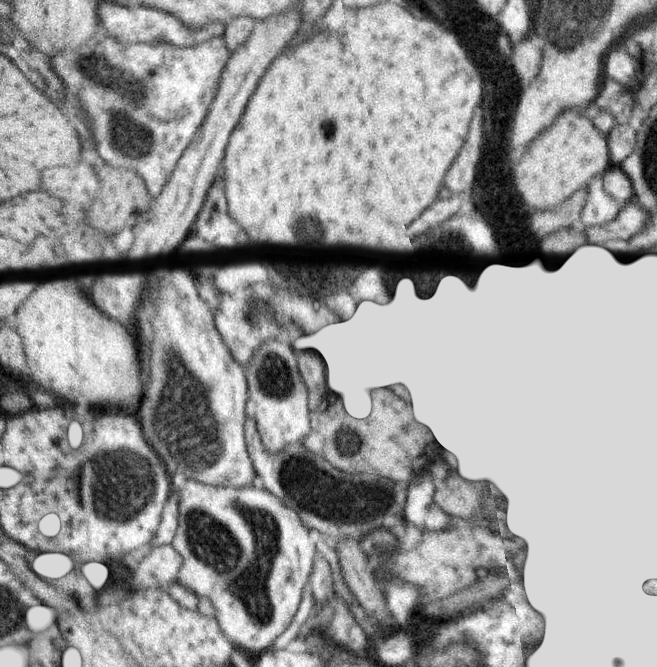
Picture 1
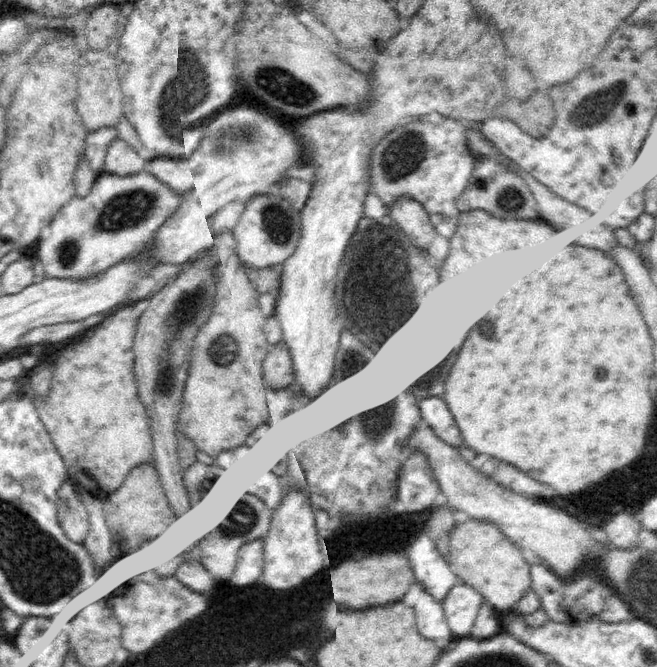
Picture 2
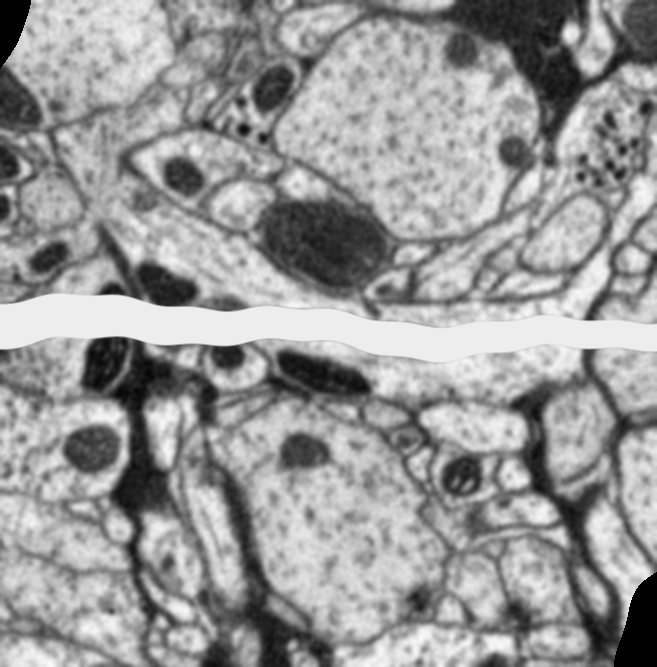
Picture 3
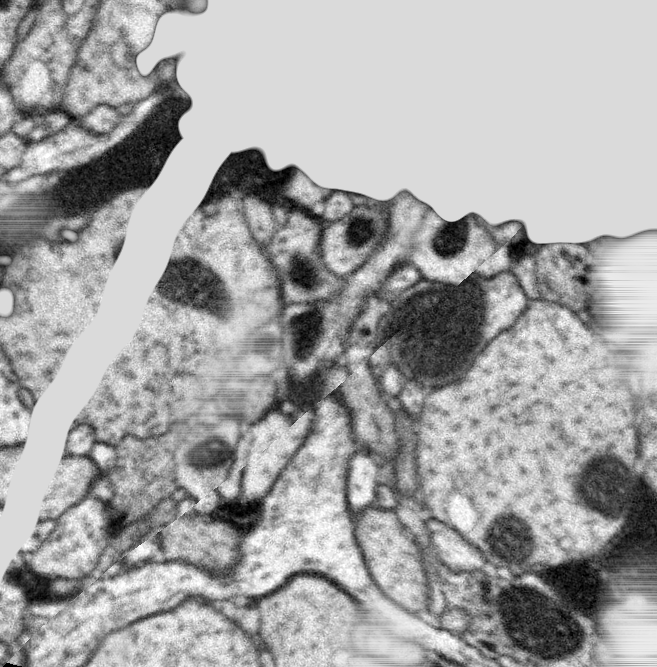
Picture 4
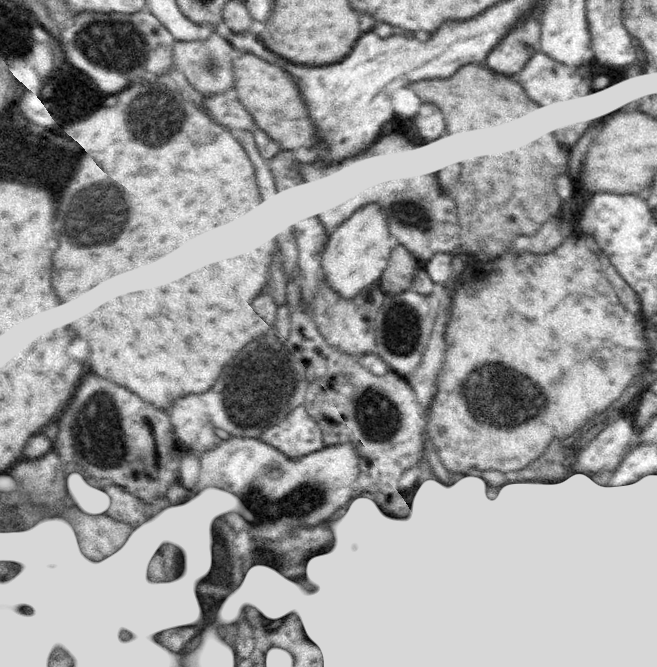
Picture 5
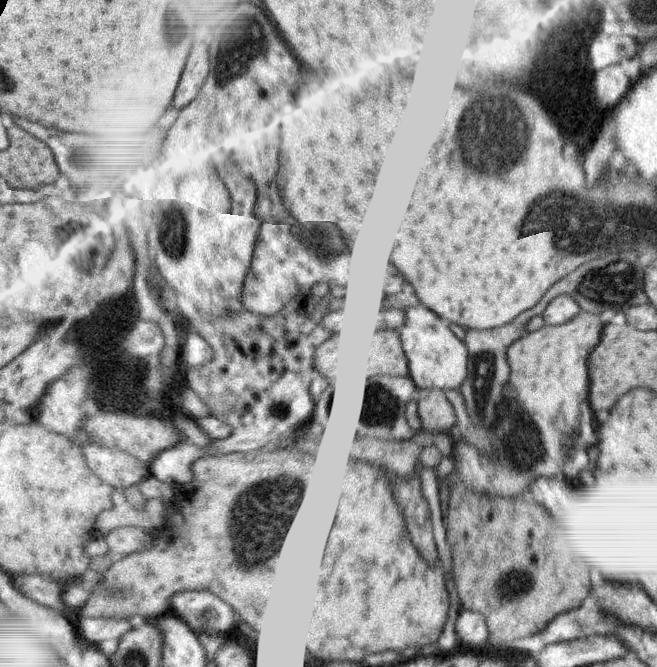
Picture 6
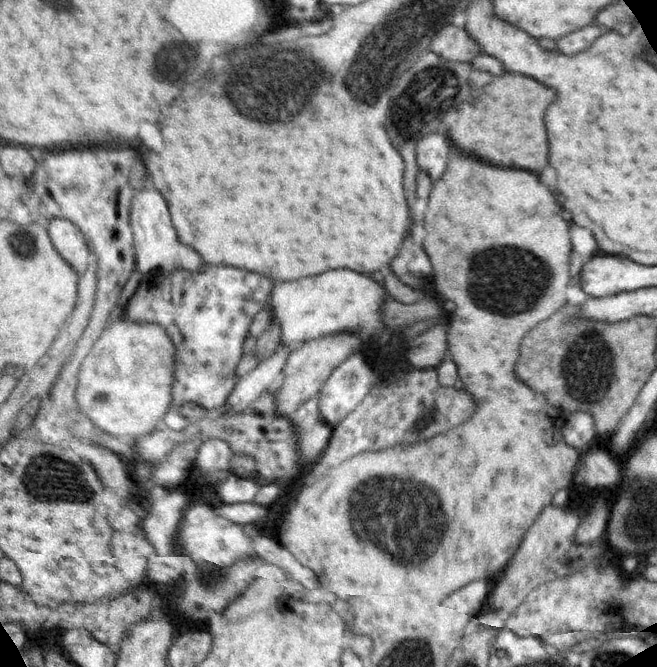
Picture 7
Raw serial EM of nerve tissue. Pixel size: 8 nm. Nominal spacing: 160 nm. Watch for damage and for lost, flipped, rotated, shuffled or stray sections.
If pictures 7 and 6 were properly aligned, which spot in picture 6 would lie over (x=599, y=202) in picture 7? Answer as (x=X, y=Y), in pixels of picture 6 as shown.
(x=617, y=467)

